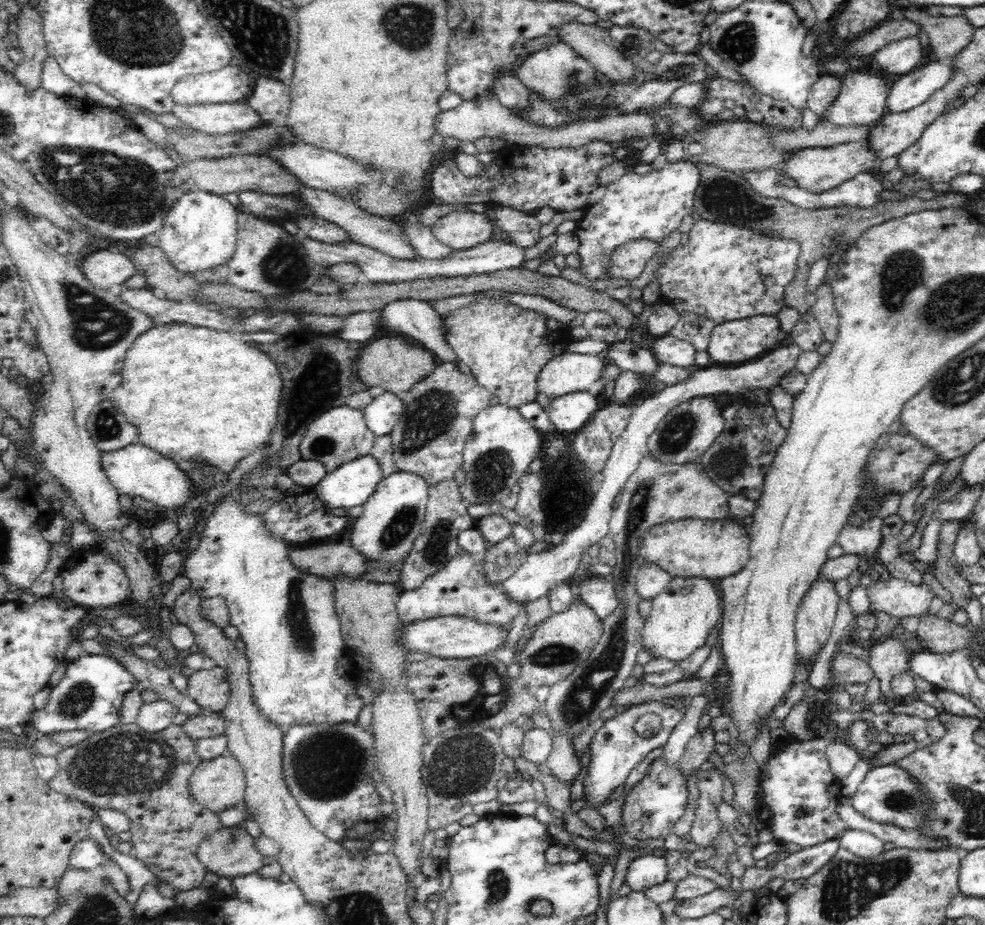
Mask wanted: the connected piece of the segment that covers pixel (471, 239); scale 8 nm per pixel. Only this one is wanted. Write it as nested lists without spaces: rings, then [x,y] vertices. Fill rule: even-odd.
[[[454,209],[439,217],[430,227],[438,242],[455,252],[492,240],[495,231],[492,217],[468,209]]]

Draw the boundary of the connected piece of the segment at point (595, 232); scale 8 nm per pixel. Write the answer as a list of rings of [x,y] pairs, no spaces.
[[[681,160],[674,163],[666,163],[662,169],[655,171],[651,170],[643,175],[637,174],[634,171],[634,167],[632,167],[630,163],[630,168],[628,171],[626,171],[626,174],[623,174],[617,181],[607,184],[606,191],[602,199],[599,202],[594,203],[593,205],[588,205],[585,208],[582,218],[576,222],[574,233],[576,233],[576,236],[578,236],[578,256],[580,257],[580,259],[582,259],[579,271],[583,273],[583,276],[585,276],[588,279],[598,279],[598,278],[610,279],[616,277],[611,276],[611,274],[607,272],[607,264],[610,262],[610,258],[612,258],[612,252],[616,250],[615,248],[617,246],[620,246],[621,244],[624,244],[625,242],[638,239],[654,240],[660,243],[661,239],[668,236],[670,232],[674,232],[674,230],[679,228],[680,223],[682,222],[684,216],[686,216],[687,214],[692,214],[694,212],[695,210],[695,207],[693,206],[694,194],[696,194],[696,191],[699,188],[699,184],[700,184],[700,167],[698,167],[696,163],[690,161]]]

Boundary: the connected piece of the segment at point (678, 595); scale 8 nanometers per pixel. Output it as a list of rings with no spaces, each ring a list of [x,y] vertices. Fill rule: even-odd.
[[[673,577],[663,592],[652,599],[652,614],[648,620],[644,621],[641,630],[641,648],[650,652],[652,658],[664,658],[672,662],[682,662],[686,660],[692,652],[696,652],[700,646],[706,644],[706,638],[712,628],[720,625],[722,614],[722,600],[719,596],[718,588],[714,588],[713,579],[704,577]]]

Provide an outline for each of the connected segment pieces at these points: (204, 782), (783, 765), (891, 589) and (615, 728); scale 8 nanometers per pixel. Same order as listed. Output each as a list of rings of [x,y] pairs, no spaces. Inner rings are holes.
[[[232,754],[202,761],[189,780],[191,798],[215,813],[244,803],[246,785],[240,761]]]
[[[828,736],[806,741],[792,738],[770,755],[760,782],[759,805],[768,806],[772,812],[767,828],[772,830],[774,838],[784,843],[794,842],[804,849],[836,839],[847,829],[836,812],[842,795],[840,780],[831,771],[825,754],[829,744]]]
[[[890,576],[888,582],[873,582],[867,589],[871,612],[884,612],[896,618],[926,614],[936,597],[928,584],[912,584]]]
[[[644,701],[638,705],[630,705],[626,709],[606,720],[593,736],[589,750],[591,753],[588,765],[588,774],[584,777],[584,796],[588,802],[588,808],[600,808],[610,802],[610,794],[624,786],[630,770],[634,768],[648,752],[663,748],[668,742],[670,731],[682,720],[683,710],[676,709],[673,705],[665,705],[661,701]],[[646,713],[660,715],[662,726],[652,738],[643,738],[636,734],[634,725],[637,720]]]

